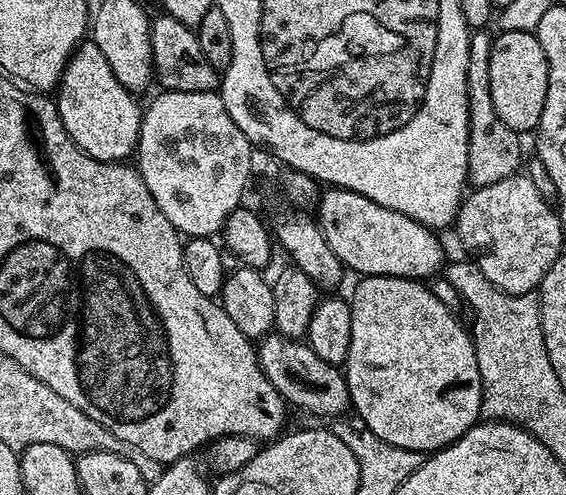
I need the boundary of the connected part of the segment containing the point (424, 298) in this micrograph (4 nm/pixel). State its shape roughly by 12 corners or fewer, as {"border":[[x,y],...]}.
{"border":[[371,274],[343,367],[356,417],[436,452],[481,418],[470,331]]}

